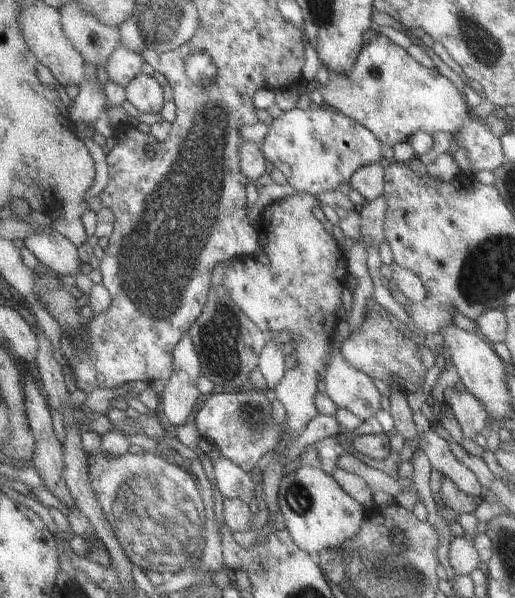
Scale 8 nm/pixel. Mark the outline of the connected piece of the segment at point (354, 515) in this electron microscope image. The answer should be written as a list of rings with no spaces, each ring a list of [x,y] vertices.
[[[299,466],[284,477],[280,510],[286,519],[286,530],[291,539],[309,555],[317,555],[347,542],[358,533],[365,518],[365,506],[346,494],[330,474],[311,466]]]

